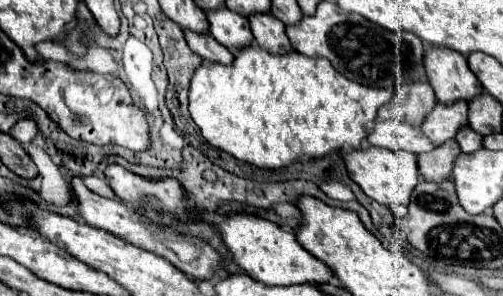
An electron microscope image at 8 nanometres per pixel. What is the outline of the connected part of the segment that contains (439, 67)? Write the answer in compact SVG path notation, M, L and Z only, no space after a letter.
M430 46L424 50L424 68L428 82L438 102L452 104L456 100L472 100L482 92L480 82L468 70L466 58L456 50L444 50Z

